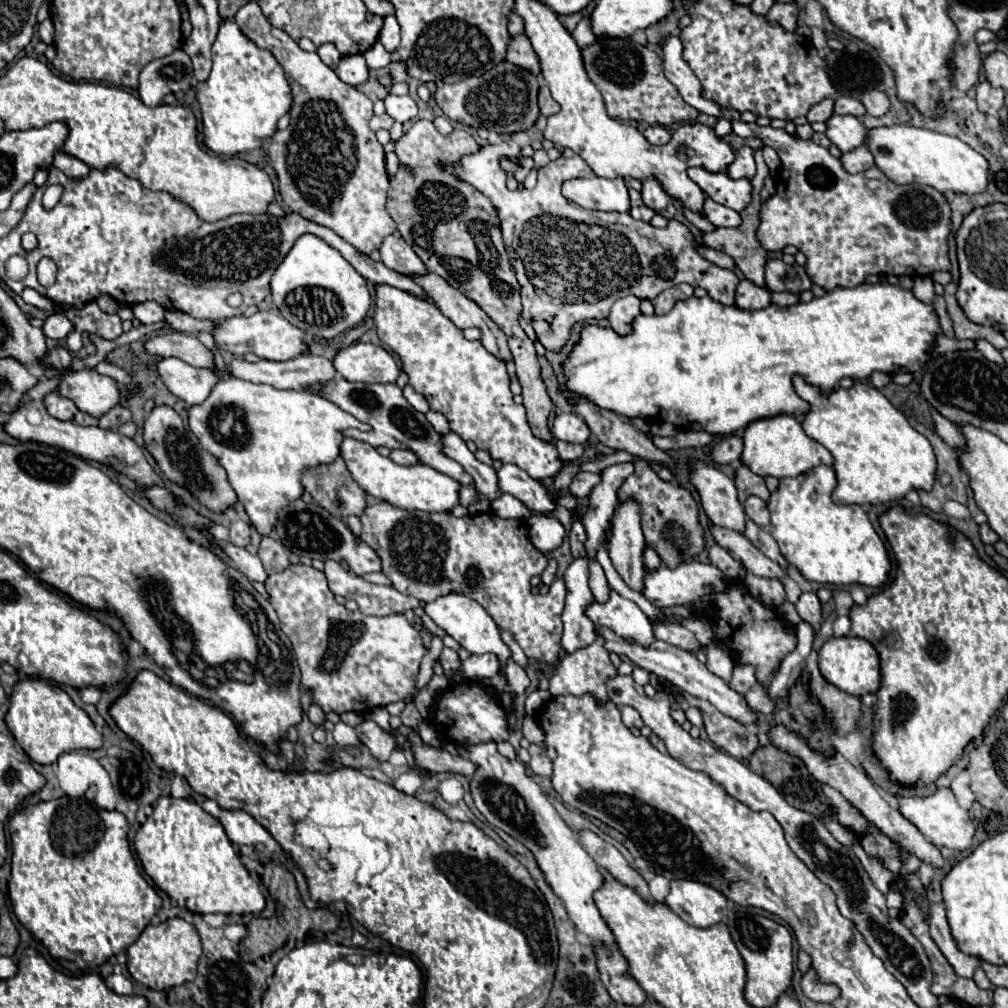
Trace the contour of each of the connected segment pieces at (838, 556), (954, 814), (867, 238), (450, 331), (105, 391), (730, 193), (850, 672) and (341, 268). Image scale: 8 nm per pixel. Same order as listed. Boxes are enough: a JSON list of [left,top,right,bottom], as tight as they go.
[[767,465,891,587],[899,789,975,851],[661,35,951,291],[375,285,563,481],[59,369,121,419],[689,167,753,211],[819,637,881,695],[271,233,371,341]]

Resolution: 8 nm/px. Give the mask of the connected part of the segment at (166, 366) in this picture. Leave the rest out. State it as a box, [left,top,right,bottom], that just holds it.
[157,357,219,405]

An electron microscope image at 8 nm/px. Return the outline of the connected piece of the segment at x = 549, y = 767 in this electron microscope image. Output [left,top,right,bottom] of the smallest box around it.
[529,745,553,777]

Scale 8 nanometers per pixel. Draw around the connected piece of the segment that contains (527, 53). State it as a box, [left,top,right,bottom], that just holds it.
[505,35,539,75]

